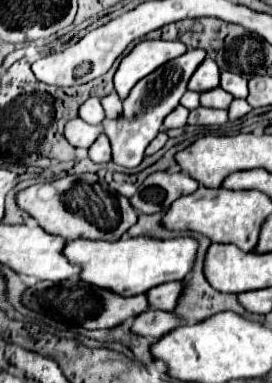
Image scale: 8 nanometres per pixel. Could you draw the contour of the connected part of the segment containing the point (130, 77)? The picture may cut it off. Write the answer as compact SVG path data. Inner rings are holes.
M141 41L133 47L133 51L123 57L117 73L115 73L115 89L121 99L129 95L133 85L153 73L163 63L183 55L187 47L181 41Z

